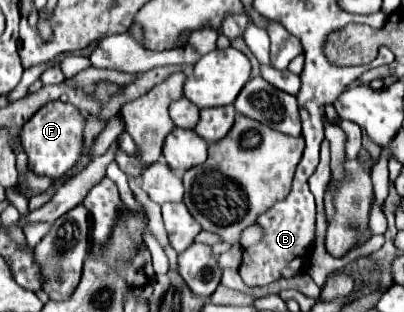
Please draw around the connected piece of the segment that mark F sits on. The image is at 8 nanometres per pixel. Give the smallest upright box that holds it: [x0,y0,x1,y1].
[20,101,84,179]

